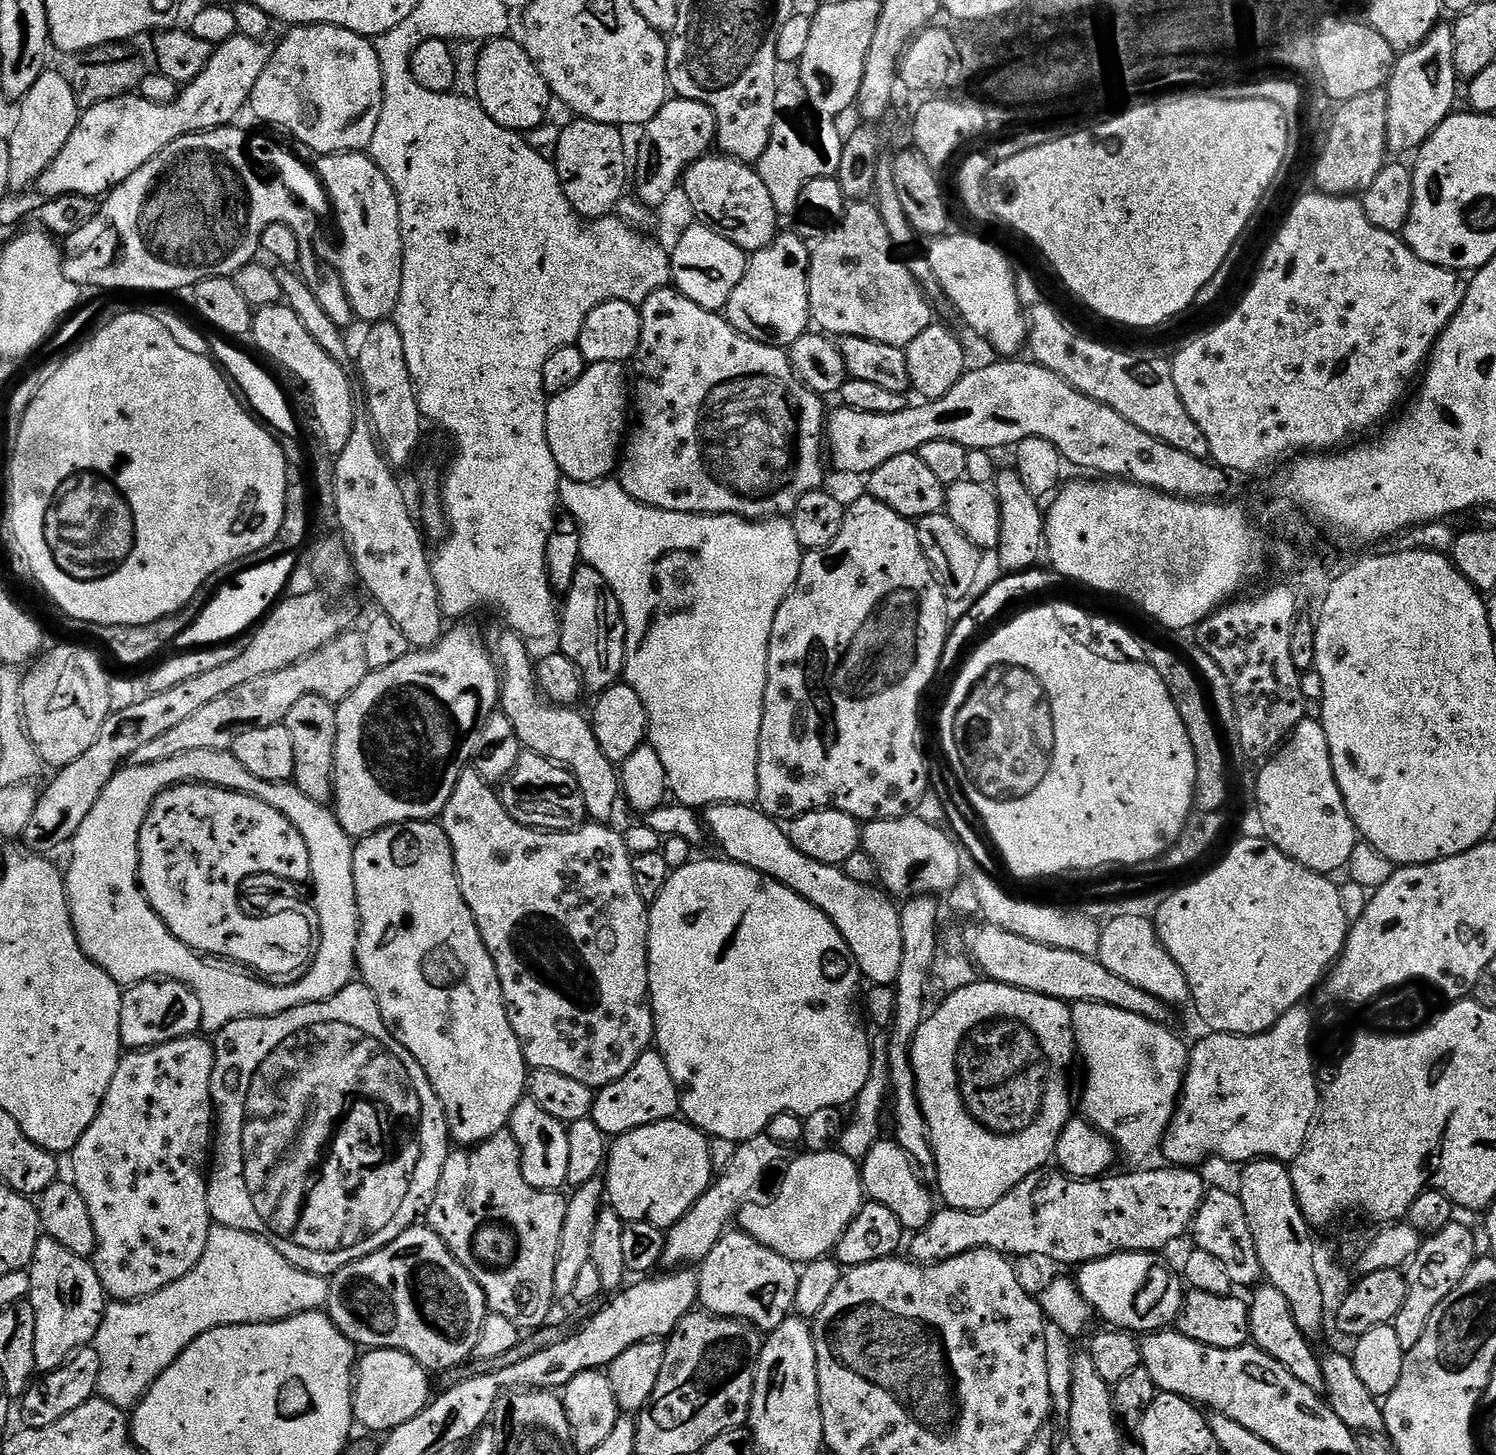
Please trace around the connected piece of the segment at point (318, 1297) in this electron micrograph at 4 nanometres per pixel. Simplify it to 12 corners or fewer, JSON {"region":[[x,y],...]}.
{"region":[[213,1226],[190,1274],[105,1307],[99,1399],[135,1409],[202,1334],[327,1305],[329,1277]]}

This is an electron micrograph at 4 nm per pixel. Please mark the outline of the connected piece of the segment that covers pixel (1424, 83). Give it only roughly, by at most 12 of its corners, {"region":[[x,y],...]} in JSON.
{"region":[[1452,24],[1397,59],[1389,153],[1415,153],[1453,115]]}

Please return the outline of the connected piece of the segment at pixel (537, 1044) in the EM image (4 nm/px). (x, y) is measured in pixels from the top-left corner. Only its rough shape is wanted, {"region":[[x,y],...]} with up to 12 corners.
{"region":[[604,822],[442,827],[529,1069],[653,1047],[648,910]]}

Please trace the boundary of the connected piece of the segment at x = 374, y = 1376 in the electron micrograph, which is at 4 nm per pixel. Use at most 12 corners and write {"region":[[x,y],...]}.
{"region":[[402,1350],[365,1351],[355,1423],[387,1434],[430,1403],[428,1369]]}

